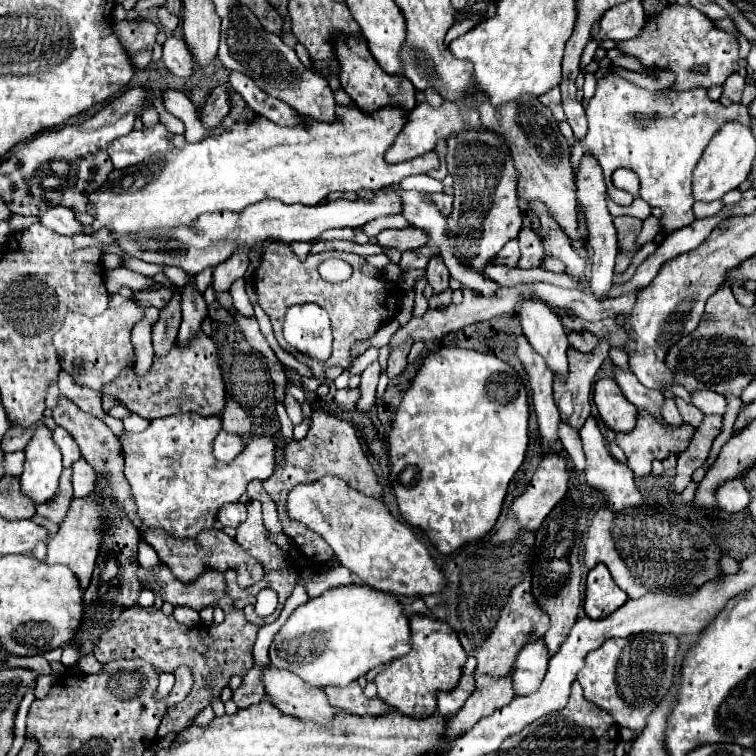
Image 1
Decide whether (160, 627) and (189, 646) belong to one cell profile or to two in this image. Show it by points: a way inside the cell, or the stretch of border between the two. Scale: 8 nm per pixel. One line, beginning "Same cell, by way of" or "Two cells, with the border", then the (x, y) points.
Same cell, by way of (172, 635)

